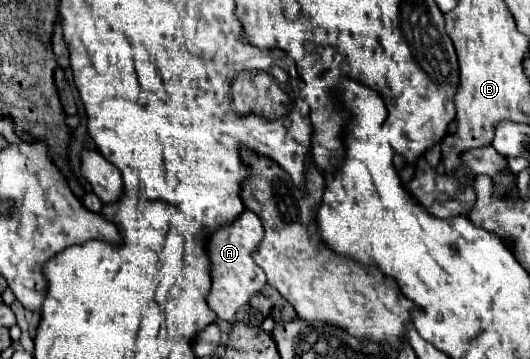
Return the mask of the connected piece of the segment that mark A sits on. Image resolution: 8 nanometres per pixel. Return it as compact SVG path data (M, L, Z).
M245 209L237 219L237 223L225 225L207 235L207 255L209 255L209 267L211 267L211 291L207 293L207 305L217 313L219 319L233 323L237 311L243 305L247 305L253 293L261 291L263 285L267 283L265 273L251 257L251 253L261 243L263 233L265 231L263 231L261 219L253 211Z

